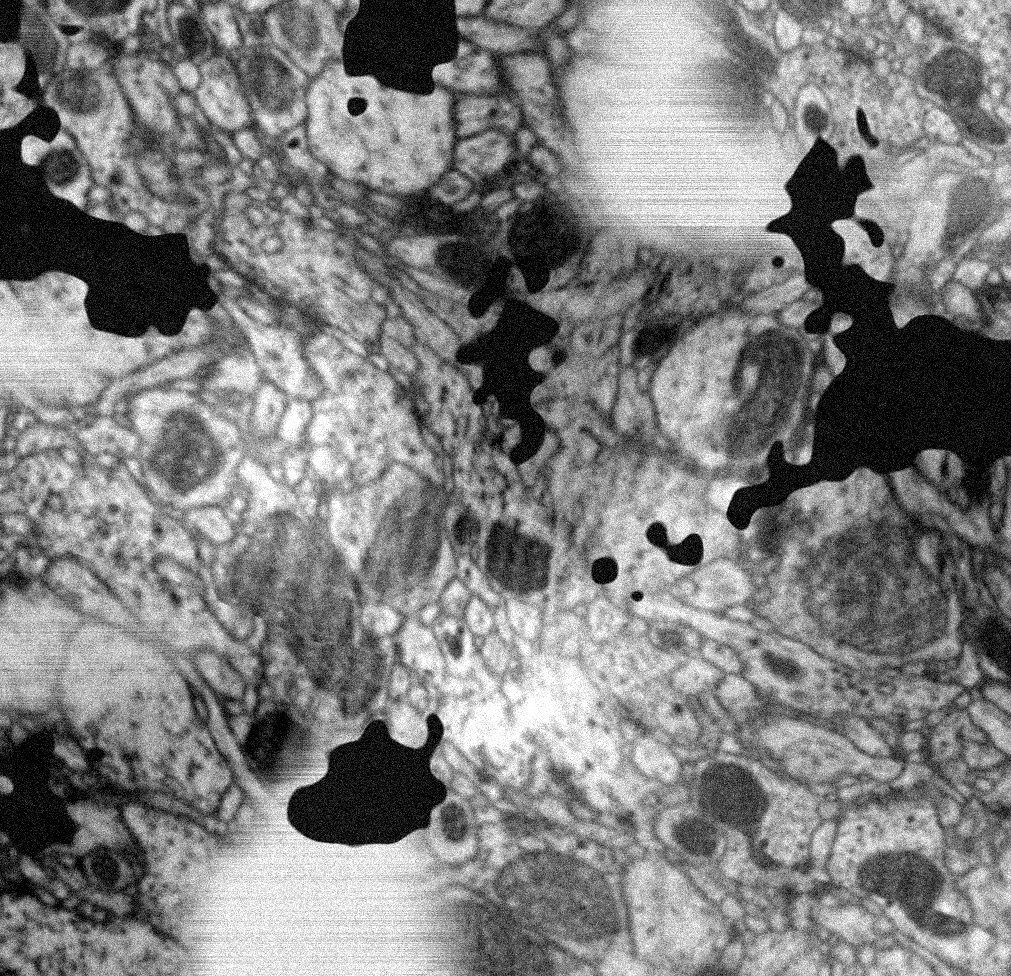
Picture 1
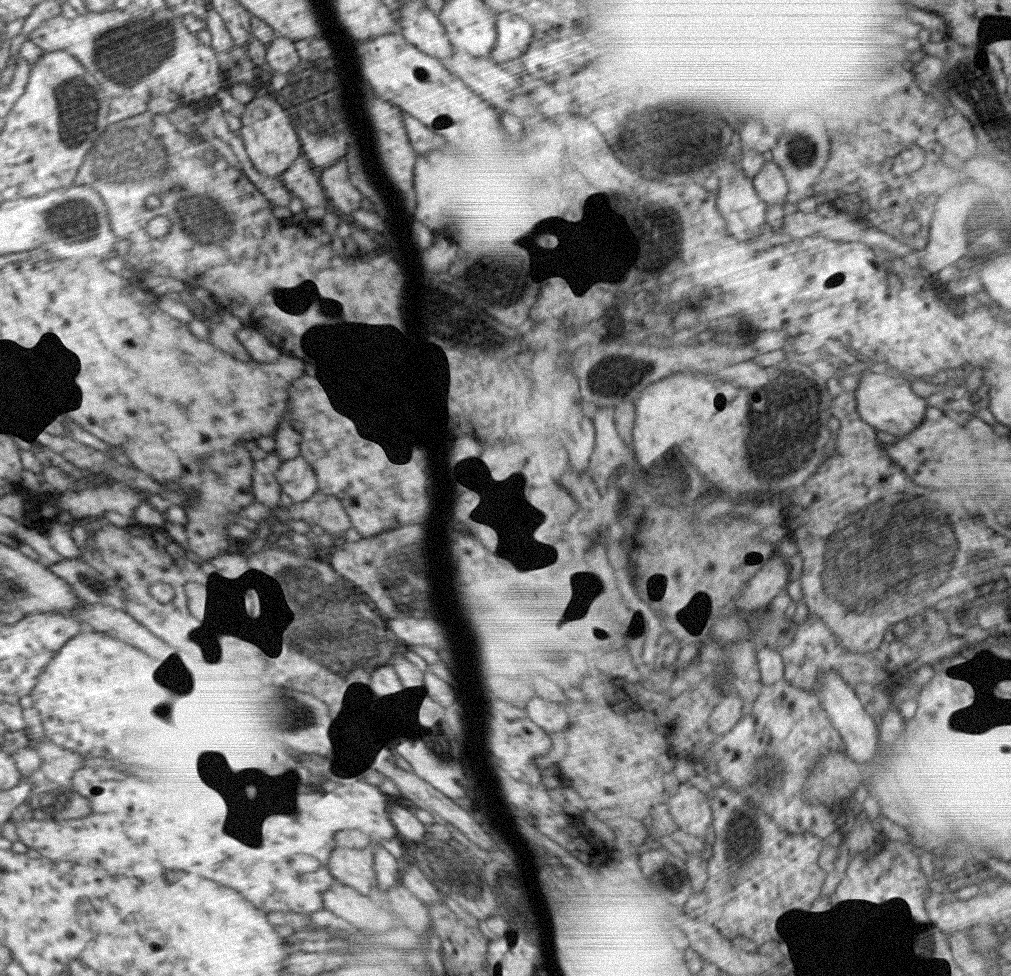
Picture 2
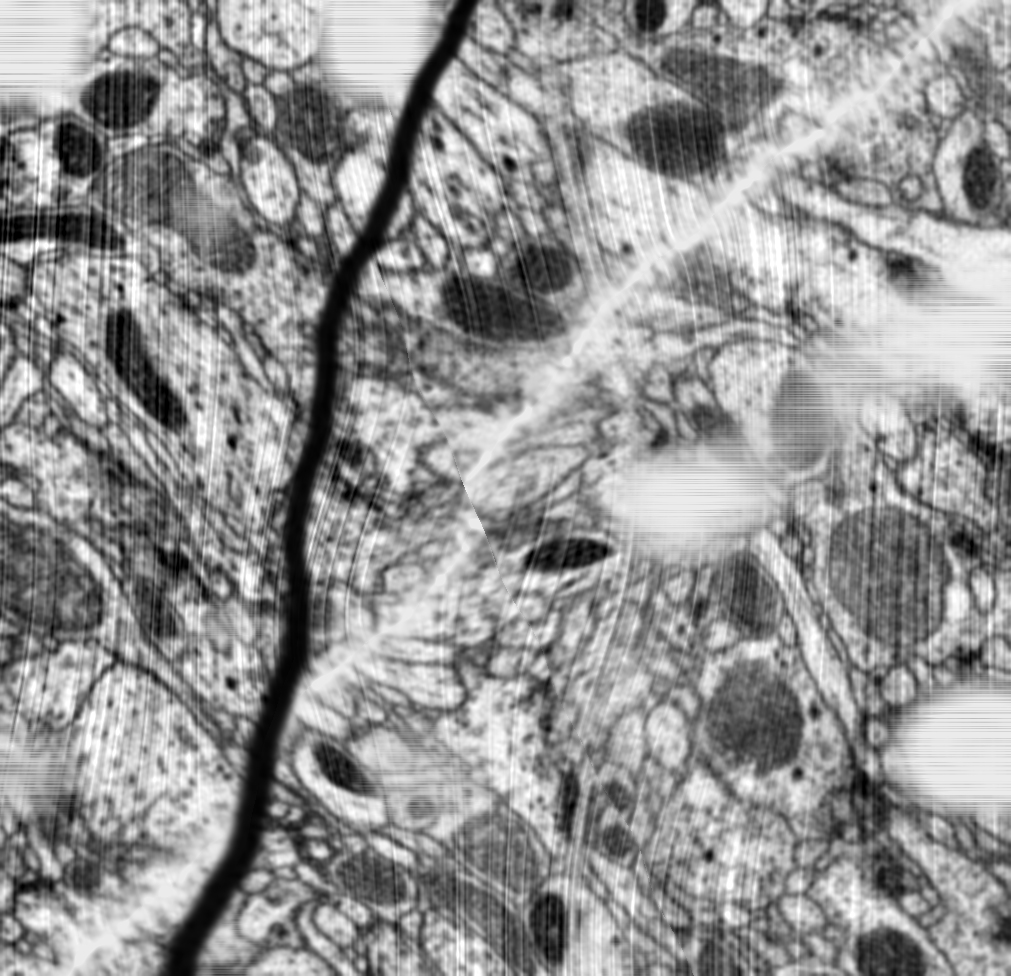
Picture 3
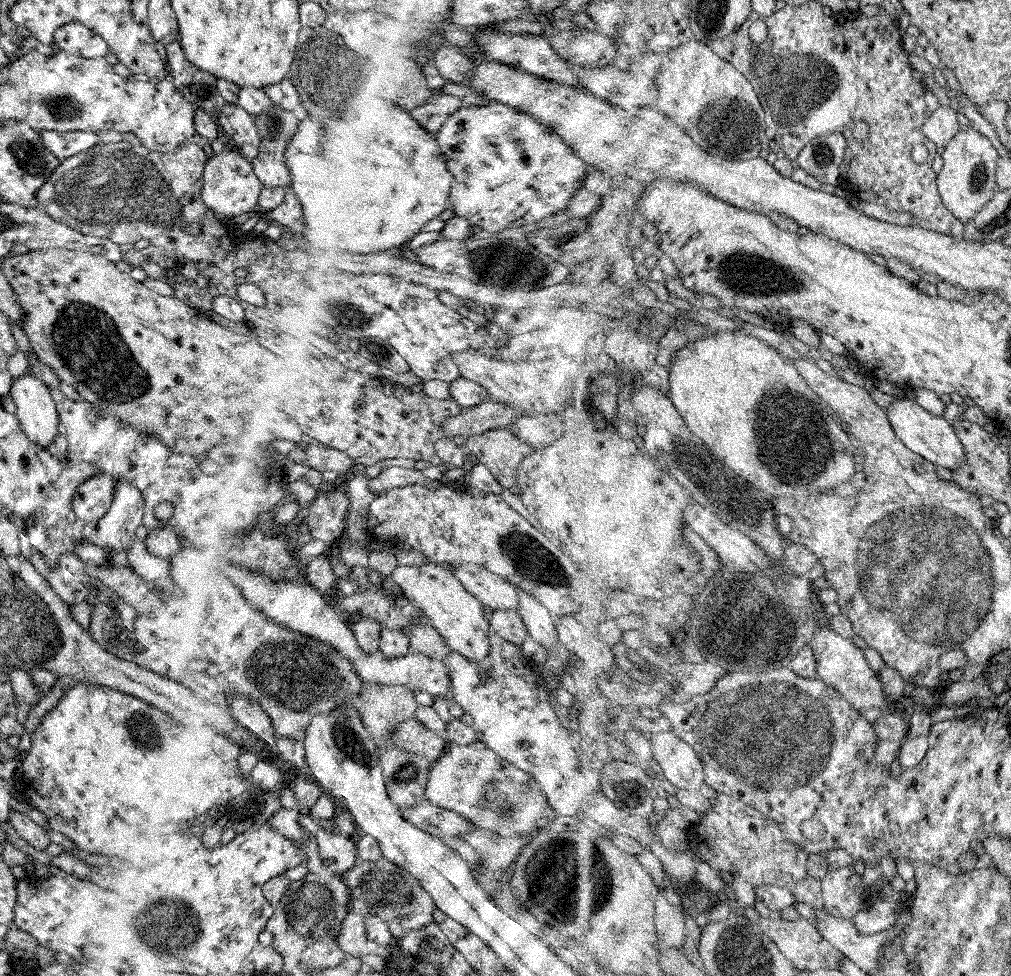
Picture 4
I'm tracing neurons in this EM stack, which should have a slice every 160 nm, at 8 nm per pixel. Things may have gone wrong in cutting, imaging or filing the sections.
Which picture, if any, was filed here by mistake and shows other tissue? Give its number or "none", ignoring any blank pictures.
none

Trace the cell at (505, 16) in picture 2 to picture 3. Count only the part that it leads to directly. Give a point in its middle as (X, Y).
(483, 24)

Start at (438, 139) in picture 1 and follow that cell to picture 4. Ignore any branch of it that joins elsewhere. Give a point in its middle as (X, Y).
(364, 177)

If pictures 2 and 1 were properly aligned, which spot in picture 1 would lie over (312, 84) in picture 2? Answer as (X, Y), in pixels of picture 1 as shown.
(260, 68)

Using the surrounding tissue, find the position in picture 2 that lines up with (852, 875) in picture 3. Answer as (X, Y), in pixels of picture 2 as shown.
(866, 881)

